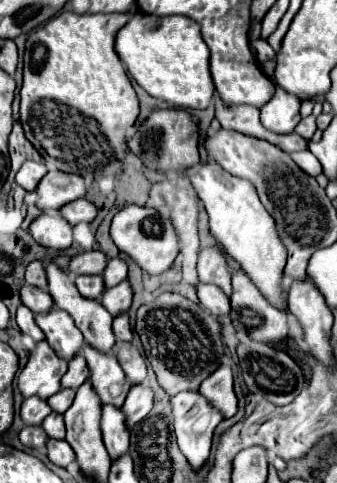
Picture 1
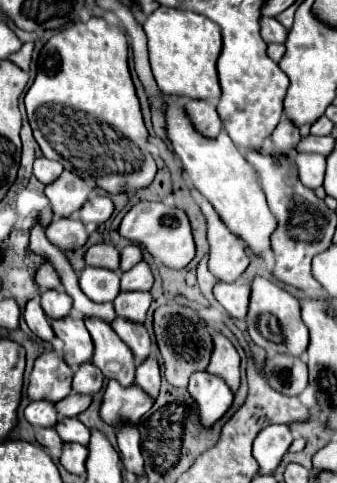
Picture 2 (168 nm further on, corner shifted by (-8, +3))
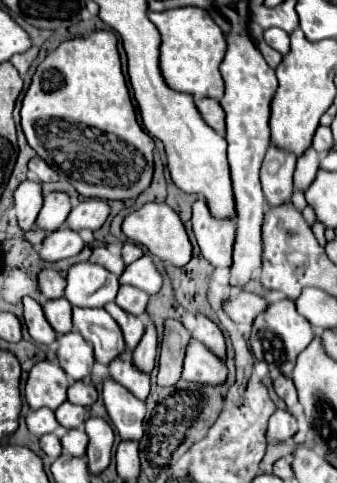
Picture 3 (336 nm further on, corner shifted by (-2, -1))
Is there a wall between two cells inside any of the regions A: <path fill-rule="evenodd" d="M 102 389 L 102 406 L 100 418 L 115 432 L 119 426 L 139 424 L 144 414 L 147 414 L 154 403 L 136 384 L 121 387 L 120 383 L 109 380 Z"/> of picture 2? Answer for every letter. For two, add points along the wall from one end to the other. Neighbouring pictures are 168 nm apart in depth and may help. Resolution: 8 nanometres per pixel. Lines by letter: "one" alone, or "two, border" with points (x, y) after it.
A: one

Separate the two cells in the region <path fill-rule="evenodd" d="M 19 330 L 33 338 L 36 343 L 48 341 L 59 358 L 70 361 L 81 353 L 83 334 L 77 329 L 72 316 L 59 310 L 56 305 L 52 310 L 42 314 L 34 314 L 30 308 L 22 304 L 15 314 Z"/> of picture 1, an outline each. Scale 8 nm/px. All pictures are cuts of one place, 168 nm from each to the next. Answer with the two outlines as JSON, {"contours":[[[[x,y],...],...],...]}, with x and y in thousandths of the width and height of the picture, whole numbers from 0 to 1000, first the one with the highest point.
{"contours":[[[[65,629],[50,640],[45,660],[56,683],[98,700],[107,706],[107,710],[134,706],[131,687],[125,687],[125,681],[116,679],[113,673],[107,673],[104,650],[101,646],[95,646],[95,642],[89,642],[89,638]]],[[[160,631],[145,646],[104,650],[104,667],[131,687],[134,706],[142,706],[175,741],[208,747],[240,731],[252,710],[246,692],[202,646],[175,642]]]]}

